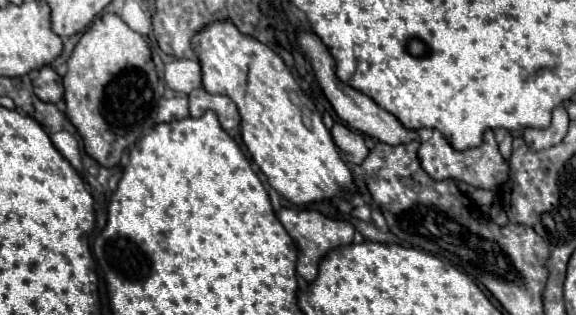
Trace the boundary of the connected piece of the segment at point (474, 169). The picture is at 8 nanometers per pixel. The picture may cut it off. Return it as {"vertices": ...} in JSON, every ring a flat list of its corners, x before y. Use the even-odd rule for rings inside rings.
{"vertices":[[434,131,432,137,420,145,418,159,422,161,422,169,426,169,426,173,430,177,434,177,436,181,456,179,456,181,464,181,464,183,468,183,472,187,496,189,498,185,502,185,508,179,508,163,502,159,502,155,498,151,494,131,484,133,484,141,482,141,480,147,472,147,472,149,466,149,466,151,452,149,448,145,448,141,438,131]]}

